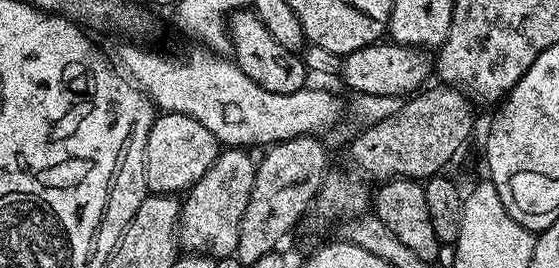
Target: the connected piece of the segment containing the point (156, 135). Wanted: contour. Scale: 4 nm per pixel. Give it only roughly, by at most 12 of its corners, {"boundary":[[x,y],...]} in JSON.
{"boundary":[[163,112],[145,144],[152,194],[186,192],[221,143],[197,120]]}

